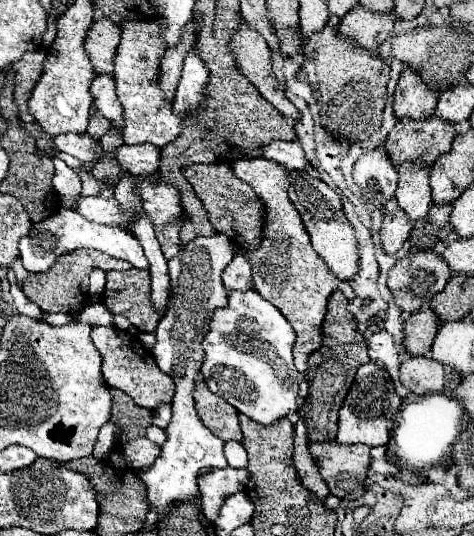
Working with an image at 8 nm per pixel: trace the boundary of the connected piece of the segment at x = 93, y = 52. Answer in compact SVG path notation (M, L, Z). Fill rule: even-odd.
M100 18L88 30L86 52L96 68L96 74L112 74L112 56L116 54L116 44L120 44L120 26L110 18Z

